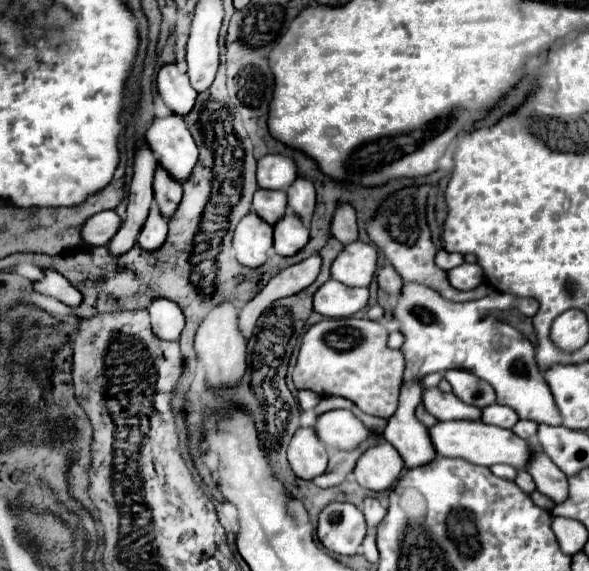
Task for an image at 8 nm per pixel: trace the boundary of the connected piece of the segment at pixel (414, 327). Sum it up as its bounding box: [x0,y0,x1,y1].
[382,282,562,468]

